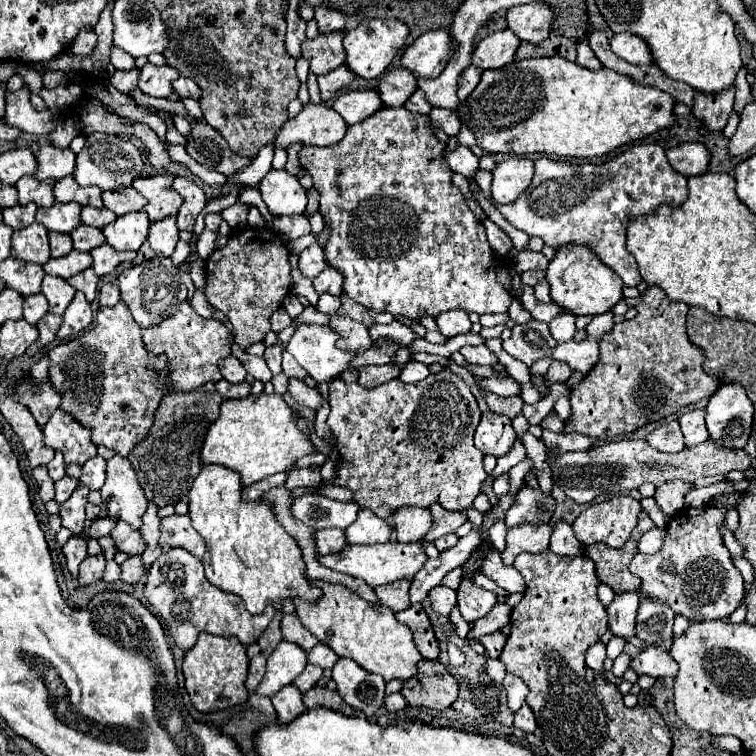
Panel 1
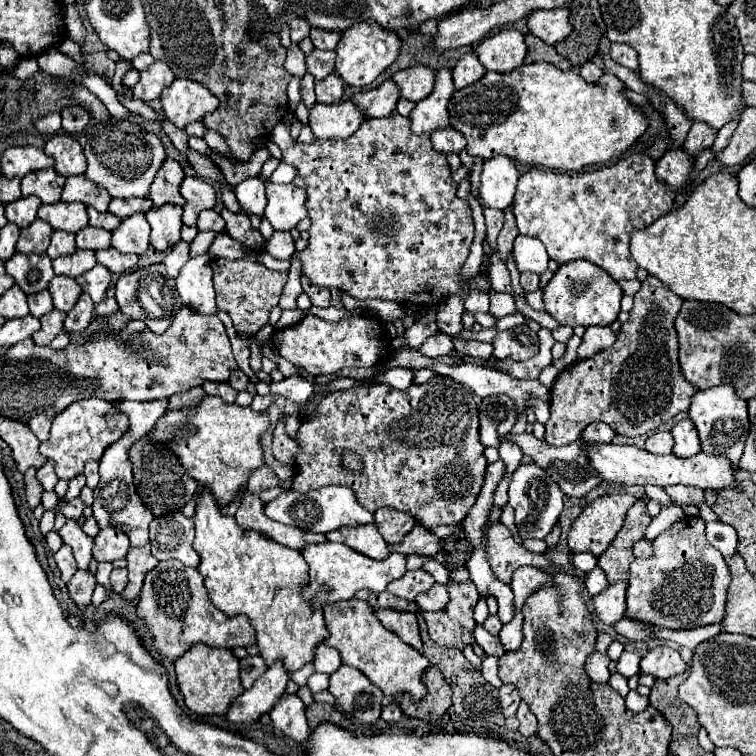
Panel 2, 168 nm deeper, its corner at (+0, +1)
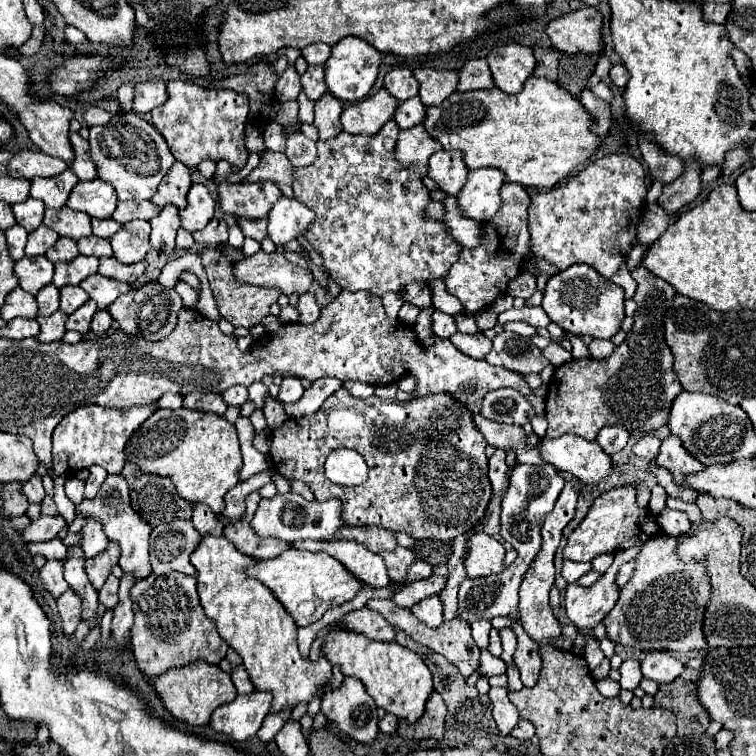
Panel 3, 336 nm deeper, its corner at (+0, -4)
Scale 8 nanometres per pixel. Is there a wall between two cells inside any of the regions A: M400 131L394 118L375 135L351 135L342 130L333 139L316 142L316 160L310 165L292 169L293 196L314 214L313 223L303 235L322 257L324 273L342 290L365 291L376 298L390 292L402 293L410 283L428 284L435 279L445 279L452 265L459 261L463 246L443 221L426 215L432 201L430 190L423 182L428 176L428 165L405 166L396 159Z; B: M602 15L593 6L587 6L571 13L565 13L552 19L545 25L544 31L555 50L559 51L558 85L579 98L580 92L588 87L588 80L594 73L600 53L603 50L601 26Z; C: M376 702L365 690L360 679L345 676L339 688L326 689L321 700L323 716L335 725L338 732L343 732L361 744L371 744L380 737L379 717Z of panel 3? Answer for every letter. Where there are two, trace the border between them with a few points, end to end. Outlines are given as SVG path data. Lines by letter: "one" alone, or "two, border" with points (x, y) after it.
A: one
B: two, border (561, 54), (580, 53), (599, 54)
C: one

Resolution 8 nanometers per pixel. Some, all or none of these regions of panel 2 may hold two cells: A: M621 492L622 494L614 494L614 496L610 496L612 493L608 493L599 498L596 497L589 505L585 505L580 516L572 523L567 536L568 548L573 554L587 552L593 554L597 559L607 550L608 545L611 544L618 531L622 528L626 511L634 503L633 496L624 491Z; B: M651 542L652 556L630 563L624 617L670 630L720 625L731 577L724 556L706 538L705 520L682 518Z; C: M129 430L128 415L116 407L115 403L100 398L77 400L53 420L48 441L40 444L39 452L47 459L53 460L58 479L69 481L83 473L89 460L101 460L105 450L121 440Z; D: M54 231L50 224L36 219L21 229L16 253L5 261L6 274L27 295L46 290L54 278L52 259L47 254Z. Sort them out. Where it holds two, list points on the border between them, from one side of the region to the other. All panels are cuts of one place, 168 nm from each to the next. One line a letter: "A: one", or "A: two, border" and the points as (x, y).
A: one
B: one
C: one
D: two, border (16, 251), (31, 253), (46, 254)

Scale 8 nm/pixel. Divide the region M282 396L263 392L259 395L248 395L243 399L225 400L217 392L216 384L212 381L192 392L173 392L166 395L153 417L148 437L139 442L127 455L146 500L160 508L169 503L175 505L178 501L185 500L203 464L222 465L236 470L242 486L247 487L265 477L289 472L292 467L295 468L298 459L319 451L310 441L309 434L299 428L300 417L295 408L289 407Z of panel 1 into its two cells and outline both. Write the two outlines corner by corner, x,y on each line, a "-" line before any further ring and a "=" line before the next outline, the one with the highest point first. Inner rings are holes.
215,382
203,384
192,392
173,392
166,395
153,417
148,437
139,442
127,455
146,500
164,507
187,498
202,467
201,450
206,433
220,413
225,399
217,392
=
277,393
248,395
222,402
216,421
208,429
201,450
202,464
215,464
236,470
243,487
265,477
295,468
298,459
319,451
309,434
299,428
299,415

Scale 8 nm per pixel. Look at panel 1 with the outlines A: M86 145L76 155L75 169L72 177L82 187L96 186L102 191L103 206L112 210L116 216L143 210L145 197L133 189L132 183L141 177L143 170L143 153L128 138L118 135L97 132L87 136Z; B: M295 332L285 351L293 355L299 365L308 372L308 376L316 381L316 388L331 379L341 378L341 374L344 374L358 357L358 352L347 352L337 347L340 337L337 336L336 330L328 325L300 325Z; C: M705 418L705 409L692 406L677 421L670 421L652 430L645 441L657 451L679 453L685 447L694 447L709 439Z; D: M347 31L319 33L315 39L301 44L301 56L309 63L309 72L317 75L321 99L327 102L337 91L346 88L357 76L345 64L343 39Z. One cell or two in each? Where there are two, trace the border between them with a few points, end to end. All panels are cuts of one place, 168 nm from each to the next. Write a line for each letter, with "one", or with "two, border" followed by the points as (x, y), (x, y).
A: two, border (130, 187), (107, 189), (102, 192)
B: one
C: two, border (677, 420), (680, 431), (683, 434), (683, 443), (686, 446)
D: two, border (344, 64), (340, 64), (336, 68), (317, 76)

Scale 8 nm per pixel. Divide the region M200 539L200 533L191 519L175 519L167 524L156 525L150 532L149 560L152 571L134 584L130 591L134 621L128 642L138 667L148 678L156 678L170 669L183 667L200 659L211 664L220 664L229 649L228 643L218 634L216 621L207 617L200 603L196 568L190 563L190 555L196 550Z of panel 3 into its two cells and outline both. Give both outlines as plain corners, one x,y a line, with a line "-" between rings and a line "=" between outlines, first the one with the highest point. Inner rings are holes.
175,519
153,527
149,538
151,572
164,575
170,571
181,571
186,575
196,576
190,555
196,550
200,539
200,533
191,519
=
170,571
164,575
150,572
134,584
130,596
134,621
128,645
131,646
138,667
148,678
156,678
170,669
200,659
220,664
229,645
218,634
216,621
207,617
202,608
195,576
181,571

